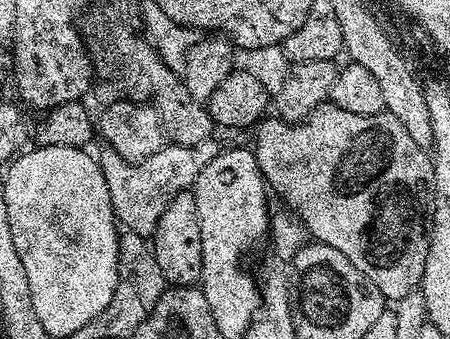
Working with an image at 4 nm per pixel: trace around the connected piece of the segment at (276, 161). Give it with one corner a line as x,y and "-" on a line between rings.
327,102
314,110
309,118
301,120
298,124
290,124
287,120
277,118
263,119
257,125
254,134
252,151
262,171
262,177
266,179
269,191
273,195
275,192
291,208
289,211
297,217
301,227
309,235
310,232
314,235
311,237
317,243
332,246
332,250
340,250
340,254
344,254
344,258
348,258
348,262
352,262
352,266
356,266
356,270
360,270
360,274
364,274
364,278
368,278
368,282
372,282
372,286
376,286
376,290
380,290
380,294
387,302
396,302
400,298
404,298
404,294
415,291
421,285
424,262
428,258
428,246
430,245
430,219
434,213
434,161
427,149
416,146
416,142
412,142
408,130
404,130
404,126
400,126
399,120
391,112
352,114
349,110
340,110
340,106

